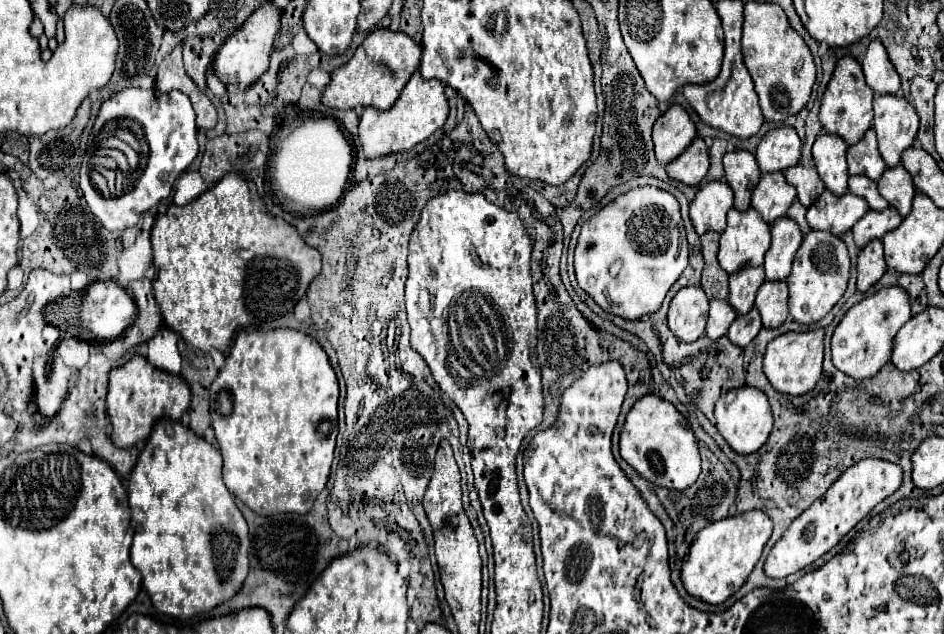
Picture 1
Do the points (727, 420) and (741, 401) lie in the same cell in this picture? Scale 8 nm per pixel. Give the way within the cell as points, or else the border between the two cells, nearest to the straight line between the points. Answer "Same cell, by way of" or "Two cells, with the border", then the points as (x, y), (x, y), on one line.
Same cell, by way of (737, 410)

